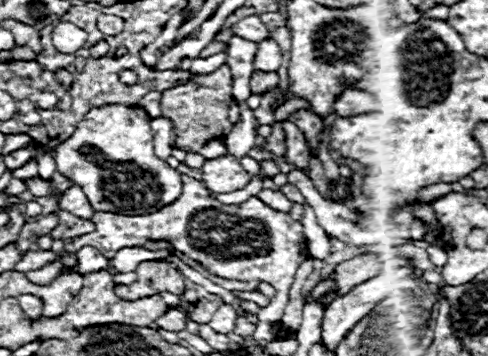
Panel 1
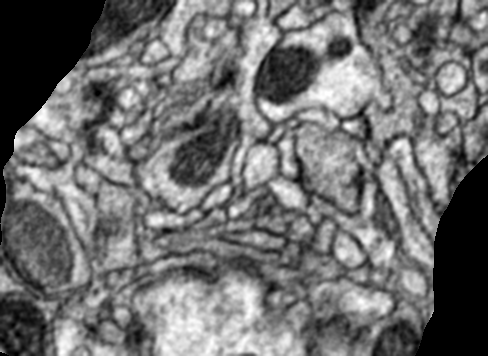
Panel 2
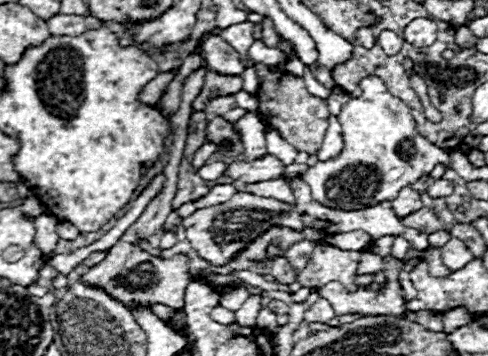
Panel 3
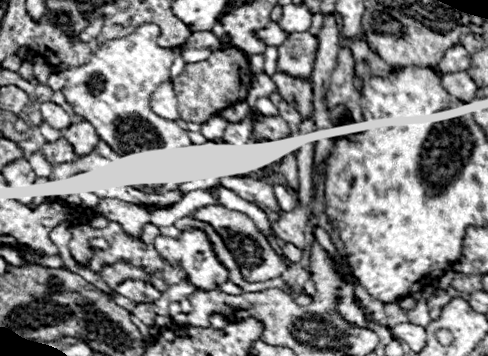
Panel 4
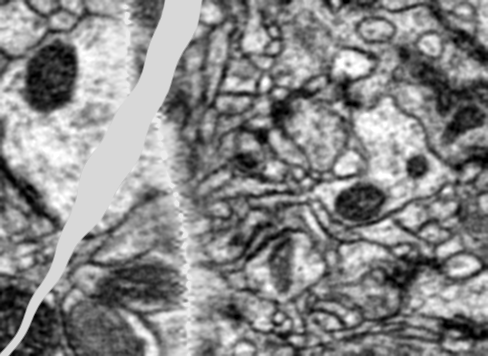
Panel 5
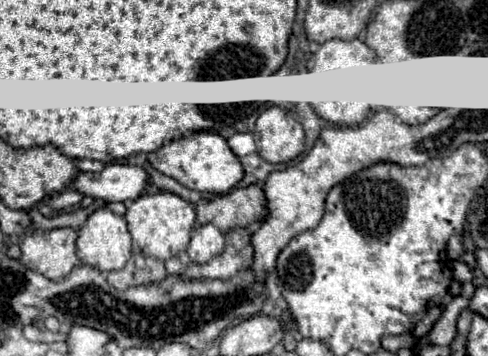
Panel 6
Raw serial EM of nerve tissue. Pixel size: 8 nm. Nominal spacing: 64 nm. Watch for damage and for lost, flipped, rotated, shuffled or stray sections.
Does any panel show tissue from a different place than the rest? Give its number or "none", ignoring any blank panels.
6

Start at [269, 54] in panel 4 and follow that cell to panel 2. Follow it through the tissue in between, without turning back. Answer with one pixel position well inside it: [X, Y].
[324, 207]

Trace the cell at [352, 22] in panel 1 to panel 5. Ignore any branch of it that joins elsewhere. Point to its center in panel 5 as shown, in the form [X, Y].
[211, 13]

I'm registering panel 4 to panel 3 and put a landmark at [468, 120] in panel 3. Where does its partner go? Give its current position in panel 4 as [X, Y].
[46, 30]

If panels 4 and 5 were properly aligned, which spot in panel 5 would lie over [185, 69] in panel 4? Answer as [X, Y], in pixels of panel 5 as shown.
[339, 122]

